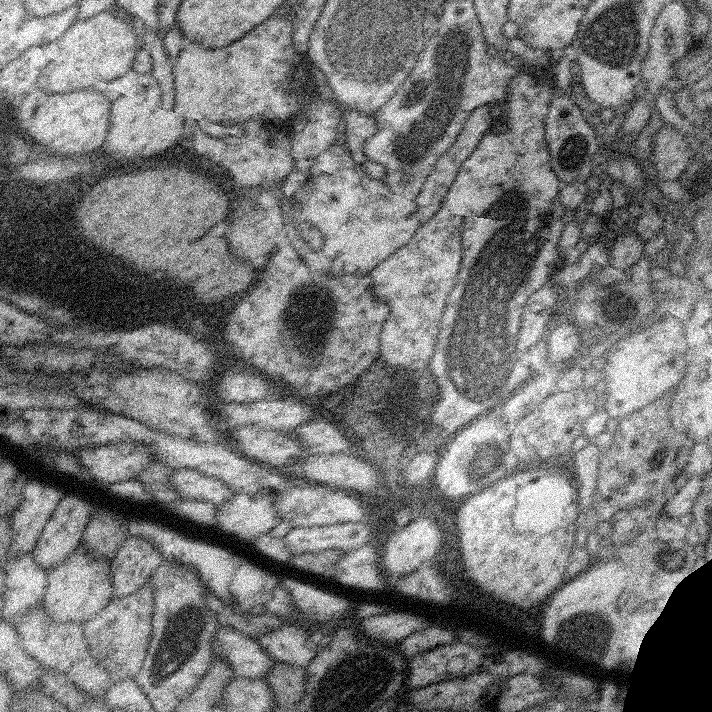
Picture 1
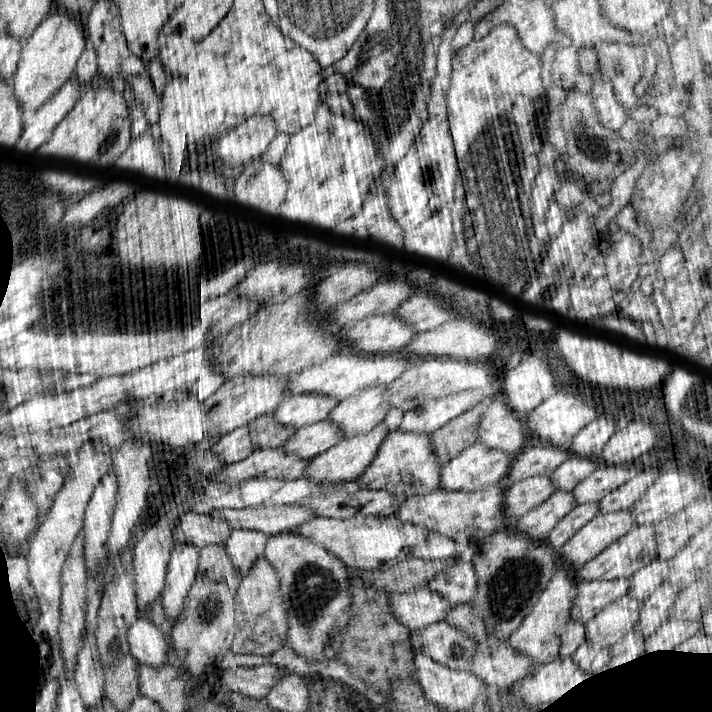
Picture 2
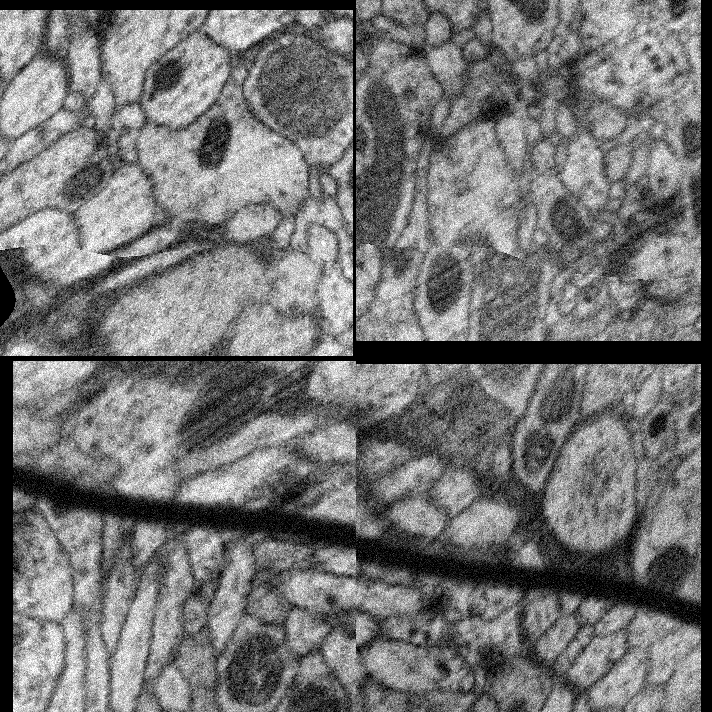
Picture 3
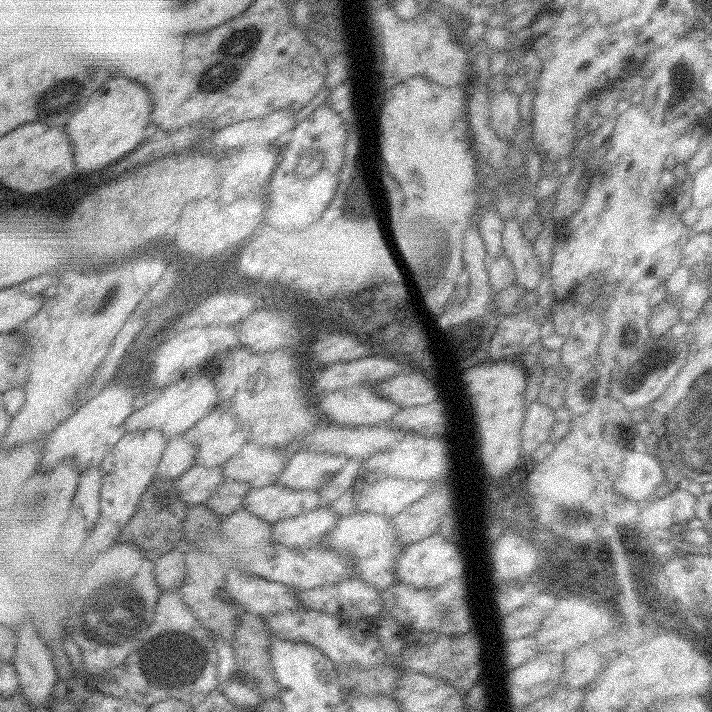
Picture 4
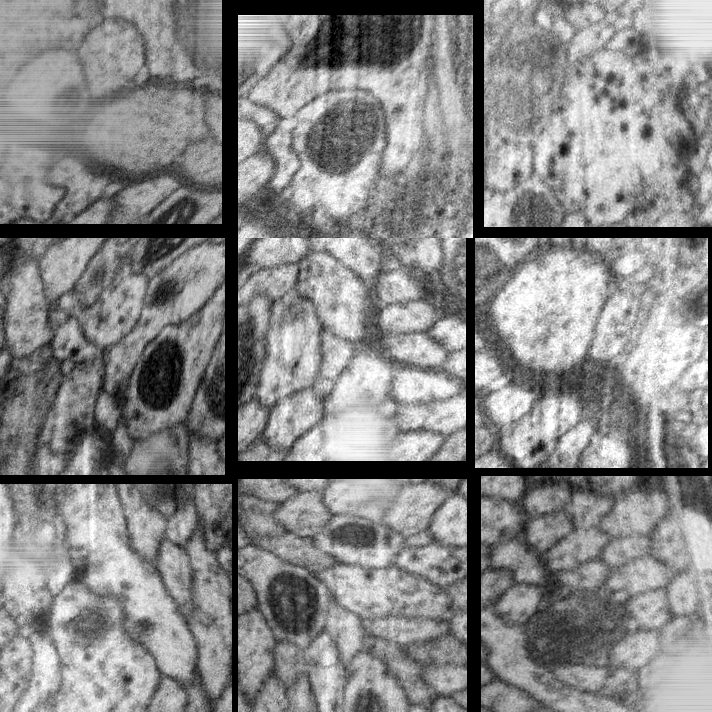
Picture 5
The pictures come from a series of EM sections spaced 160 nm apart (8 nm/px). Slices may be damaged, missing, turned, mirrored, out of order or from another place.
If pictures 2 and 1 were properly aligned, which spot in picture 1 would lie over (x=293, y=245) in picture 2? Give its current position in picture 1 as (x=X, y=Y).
(x=247, y=329)

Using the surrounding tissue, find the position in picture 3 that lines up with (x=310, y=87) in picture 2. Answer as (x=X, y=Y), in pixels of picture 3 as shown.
(x=304, y=194)

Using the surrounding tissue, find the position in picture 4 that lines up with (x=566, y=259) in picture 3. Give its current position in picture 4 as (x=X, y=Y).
(x=516, y=246)

